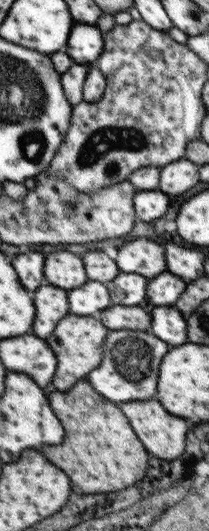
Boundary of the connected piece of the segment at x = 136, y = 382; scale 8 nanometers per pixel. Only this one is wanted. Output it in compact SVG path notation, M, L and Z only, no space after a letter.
M116 330L108 334L102 350L104 350L102 364L88 374L88 382L94 386L98 394L116 404L130 400L150 400L156 394L158 366L170 350L166 342L160 342L160 338L146 332Z

